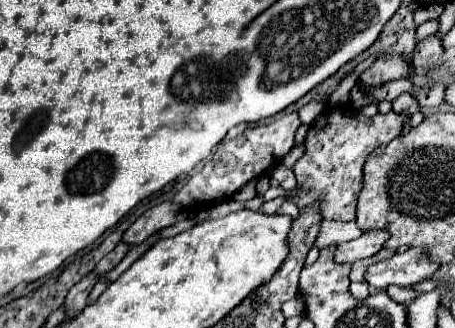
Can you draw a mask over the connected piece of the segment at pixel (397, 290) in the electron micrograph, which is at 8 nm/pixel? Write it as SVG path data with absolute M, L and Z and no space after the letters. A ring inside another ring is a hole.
M391 285L391 287L387 289L387 293L389 293L389 297L391 297L393 301L403 303L403 305L411 303L411 301L417 297L417 291L413 291L413 289L409 289L409 287L399 287L399 285Z

